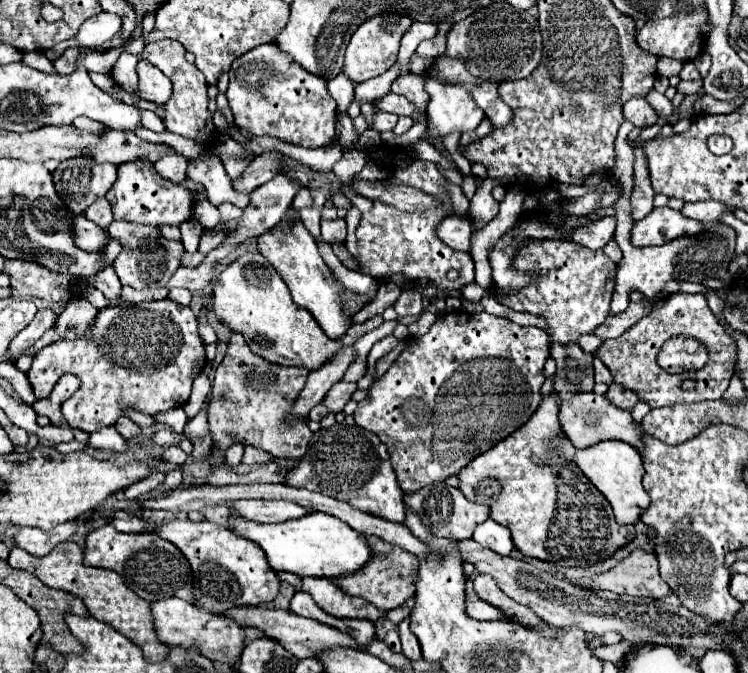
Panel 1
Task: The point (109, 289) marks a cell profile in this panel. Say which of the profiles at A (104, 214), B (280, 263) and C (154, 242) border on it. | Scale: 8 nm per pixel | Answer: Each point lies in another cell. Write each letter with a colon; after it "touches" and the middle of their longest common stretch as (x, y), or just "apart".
A: apart
B: apart
C: touches (117, 277)

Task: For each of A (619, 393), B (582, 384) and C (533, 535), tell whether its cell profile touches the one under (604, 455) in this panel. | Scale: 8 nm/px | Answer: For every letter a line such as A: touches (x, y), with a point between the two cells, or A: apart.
A: apart
B: apart
C: touches (599, 491)

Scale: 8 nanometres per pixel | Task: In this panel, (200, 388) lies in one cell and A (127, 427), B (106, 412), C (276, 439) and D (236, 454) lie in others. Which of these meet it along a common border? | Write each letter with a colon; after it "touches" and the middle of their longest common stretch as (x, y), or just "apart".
A: apart
B: touches (191, 388)
C: touches (210, 392)
D: apart

